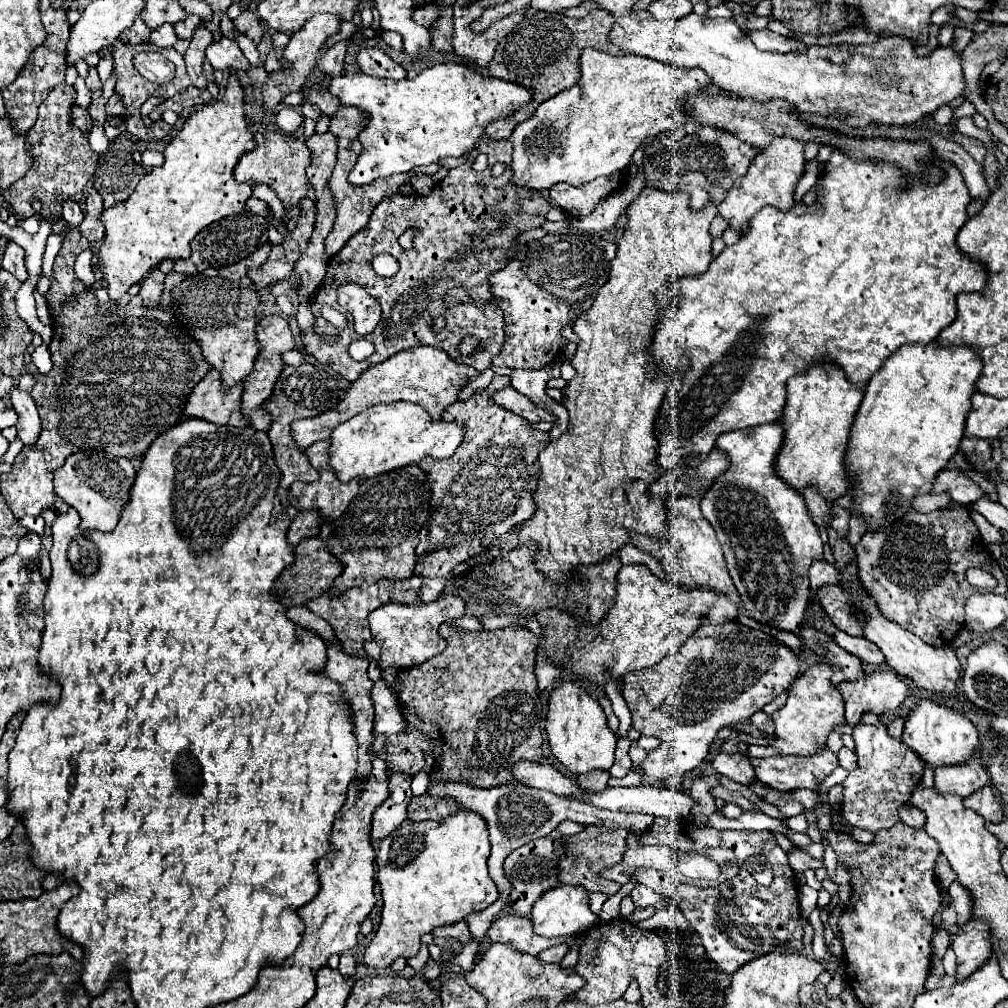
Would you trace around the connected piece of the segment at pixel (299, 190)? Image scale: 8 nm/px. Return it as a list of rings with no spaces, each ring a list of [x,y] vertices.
[[[267,130],[265,134],[255,134],[257,148],[241,158],[241,162],[235,166],[235,180],[237,182],[261,182],[267,184],[275,194],[283,200],[287,218],[299,218],[301,206],[299,202],[307,196],[309,192],[309,178],[307,178],[307,166],[311,162],[311,150],[305,146],[303,140],[295,138],[293,134],[287,132],[275,132]]]

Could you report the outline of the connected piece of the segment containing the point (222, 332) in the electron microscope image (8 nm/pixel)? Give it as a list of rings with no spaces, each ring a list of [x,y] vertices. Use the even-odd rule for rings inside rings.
[[[263,244],[255,254],[219,270],[219,280],[203,280],[203,278],[187,278],[181,286],[177,286],[173,294],[173,310],[183,322],[193,338],[201,342],[205,350],[205,360],[217,368],[223,376],[225,386],[235,386],[253,370],[253,362],[257,360],[259,344],[257,344],[257,308],[261,304],[261,294],[255,290],[253,282],[247,276],[249,268],[259,268],[271,252],[271,244]]]

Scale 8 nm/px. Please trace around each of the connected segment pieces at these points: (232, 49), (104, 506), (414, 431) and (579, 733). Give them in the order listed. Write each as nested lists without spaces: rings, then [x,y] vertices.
[[[223,36],[219,42],[213,42],[207,50],[207,60],[215,70],[223,68],[235,68],[235,70],[247,70],[249,62],[243,56],[239,44],[233,38]]]
[[[77,452],[54,471],[55,494],[73,506],[81,516],[81,528],[93,528],[109,532],[119,522],[119,512],[129,498],[129,488],[135,478],[135,466],[131,460],[107,456],[103,452]]]
[[[399,400],[391,404],[377,404],[337,426],[331,434],[329,456],[341,482],[349,482],[353,478],[365,480],[413,462],[421,462],[427,454],[435,458],[449,458],[463,438],[465,428],[461,424],[431,420],[423,406]]]
[[[567,680],[561,682],[551,692],[549,698],[549,712],[547,712],[547,728],[549,748],[553,756],[571,772],[571,774],[585,774],[589,770],[609,770],[615,760],[615,734],[607,726],[607,716],[599,702],[587,694],[587,690],[575,682]]]

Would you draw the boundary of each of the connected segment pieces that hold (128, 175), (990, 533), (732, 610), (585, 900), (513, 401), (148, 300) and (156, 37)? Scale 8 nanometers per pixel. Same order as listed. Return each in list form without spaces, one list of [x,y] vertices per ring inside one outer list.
[[[105,152],[97,160],[93,186],[103,196],[105,208],[111,208],[125,202],[143,176],[145,168],[129,152]]]
[[[971,512],[971,518],[973,518],[973,522],[975,522],[975,526],[977,526],[979,534],[981,534],[981,538],[983,538],[987,544],[991,544],[991,542],[1001,542],[1003,532],[997,530],[993,524],[989,524],[989,522],[985,520],[985,516],[981,516],[981,514],[977,514],[977,512]]]
[[[721,596],[717,606],[713,606],[709,614],[705,614],[705,622],[729,622],[729,620],[735,620],[737,614],[739,614],[739,608],[731,604],[727,596]]]
[[[561,884],[553,890],[547,890],[535,904],[531,912],[535,932],[541,936],[573,936],[583,930],[589,930],[597,924],[597,916],[589,908],[589,892],[583,886]]]
[[[507,386],[507,388],[499,390],[499,392],[495,392],[495,394],[493,394],[493,402],[497,402],[497,404],[509,408],[511,412],[515,412],[515,414],[519,414],[519,416],[531,420],[531,422],[537,422],[537,420],[553,422],[553,420],[555,420],[555,414],[551,414],[551,412],[543,410],[541,406],[533,404],[527,396],[523,396],[521,392],[517,392],[517,390],[511,388],[511,386]]]
[[[153,268],[151,274],[141,282],[139,296],[143,298],[143,302],[149,308],[159,304],[159,298],[161,298],[161,292],[163,292],[163,280],[165,280],[165,274],[159,268]]]
[[[165,23],[159,28],[153,30],[148,42],[155,44],[155,46],[159,46],[159,48],[163,48],[174,46],[177,40],[178,38],[175,34],[174,26]]]

